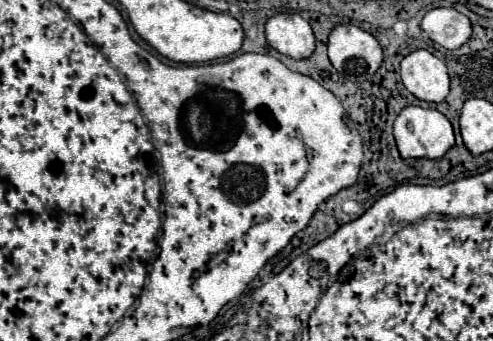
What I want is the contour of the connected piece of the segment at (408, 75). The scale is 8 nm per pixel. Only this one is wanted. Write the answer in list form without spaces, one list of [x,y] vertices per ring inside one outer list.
[[[426,49],[412,51],[400,63],[400,77],[404,87],[418,99],[428,103],[444,101],[450,79],[446,65]]]

